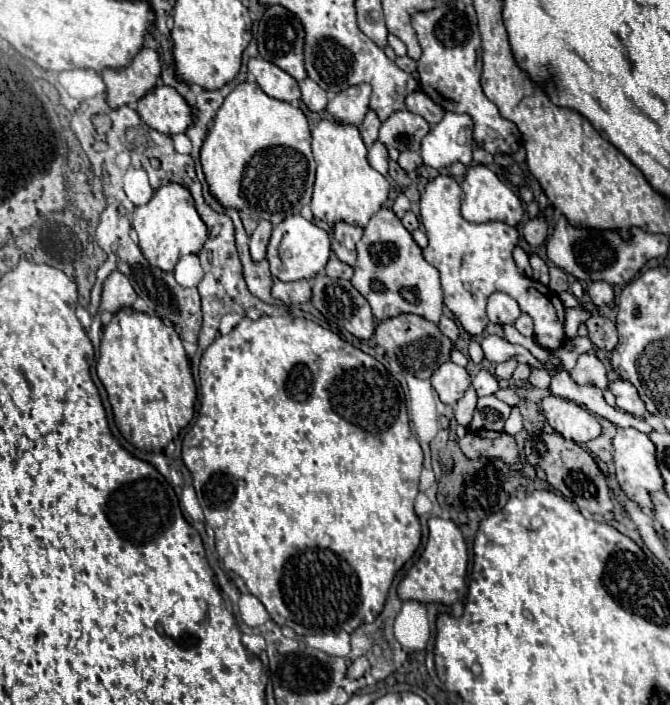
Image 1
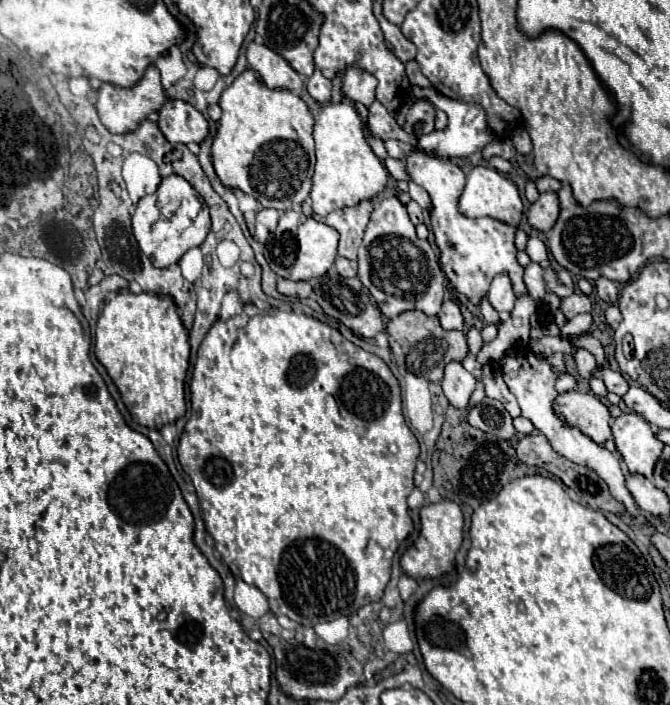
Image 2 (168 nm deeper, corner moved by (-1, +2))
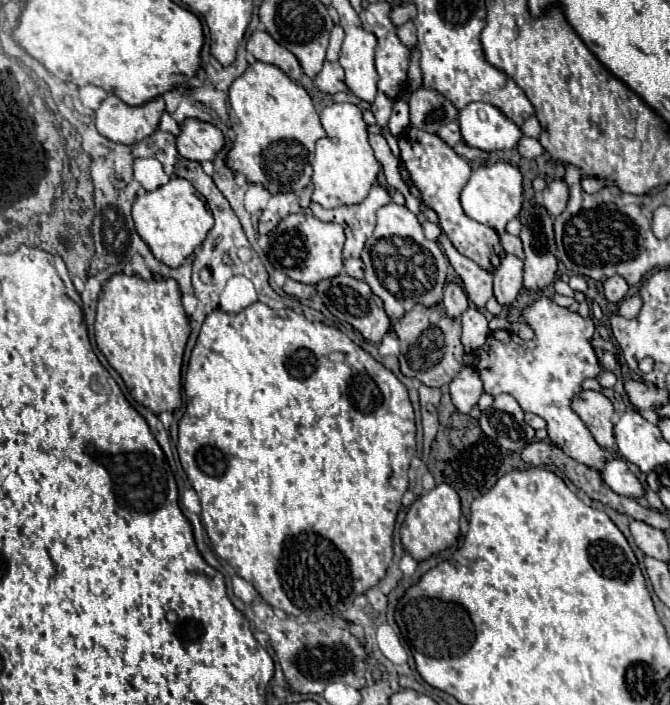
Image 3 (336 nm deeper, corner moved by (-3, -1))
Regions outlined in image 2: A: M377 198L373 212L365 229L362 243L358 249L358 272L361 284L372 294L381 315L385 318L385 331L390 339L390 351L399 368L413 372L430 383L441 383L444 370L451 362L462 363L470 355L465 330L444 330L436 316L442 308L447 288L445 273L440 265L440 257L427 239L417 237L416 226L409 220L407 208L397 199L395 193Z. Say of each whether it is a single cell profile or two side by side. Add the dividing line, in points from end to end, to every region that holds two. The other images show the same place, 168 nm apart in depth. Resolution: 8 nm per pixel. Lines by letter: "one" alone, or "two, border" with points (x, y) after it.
A: two, border (435, 316), (428, 315), (421, 309), (415, 308), (401, 311), (386, 320)

